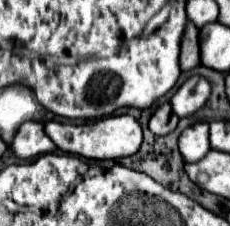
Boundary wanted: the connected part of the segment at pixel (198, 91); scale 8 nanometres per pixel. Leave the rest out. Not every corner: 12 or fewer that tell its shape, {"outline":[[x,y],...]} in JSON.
{"outline":[[190,76],[172,96],[178,118],[196,114],[212,92],[210,80]]}

